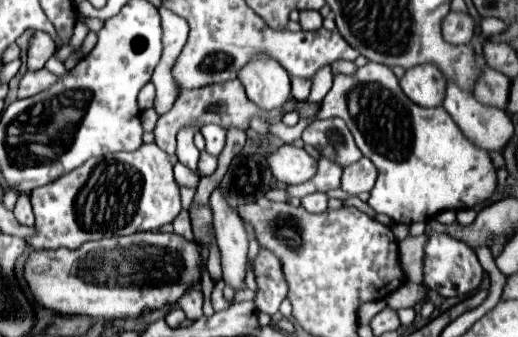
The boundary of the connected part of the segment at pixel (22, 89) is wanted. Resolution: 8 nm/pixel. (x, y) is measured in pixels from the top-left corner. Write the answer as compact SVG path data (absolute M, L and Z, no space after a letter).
M46 68L36 70L36 72L26 72L18 86L18 98L30 98L32 94L46 90L54 80L58 80L58 76L54 76Z

